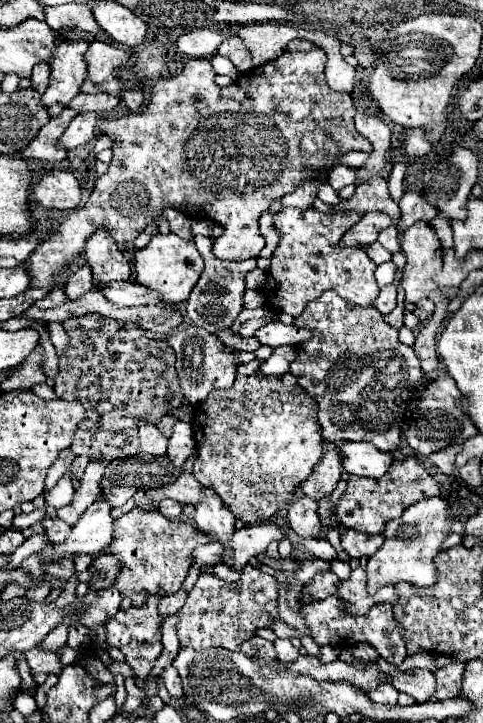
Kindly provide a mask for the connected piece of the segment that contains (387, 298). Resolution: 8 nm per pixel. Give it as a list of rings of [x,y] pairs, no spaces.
[[[393,285],[381,287],[381,289],[379,289],[379,295],[377,295],[375,303],[373,303],[373,307],[375,307],[377,311],[381,311],[383,315],[385,315],[385,313],[391,313],[391,311],[397,307],[397,291],[395,291],[395,287],[393,287]]]

